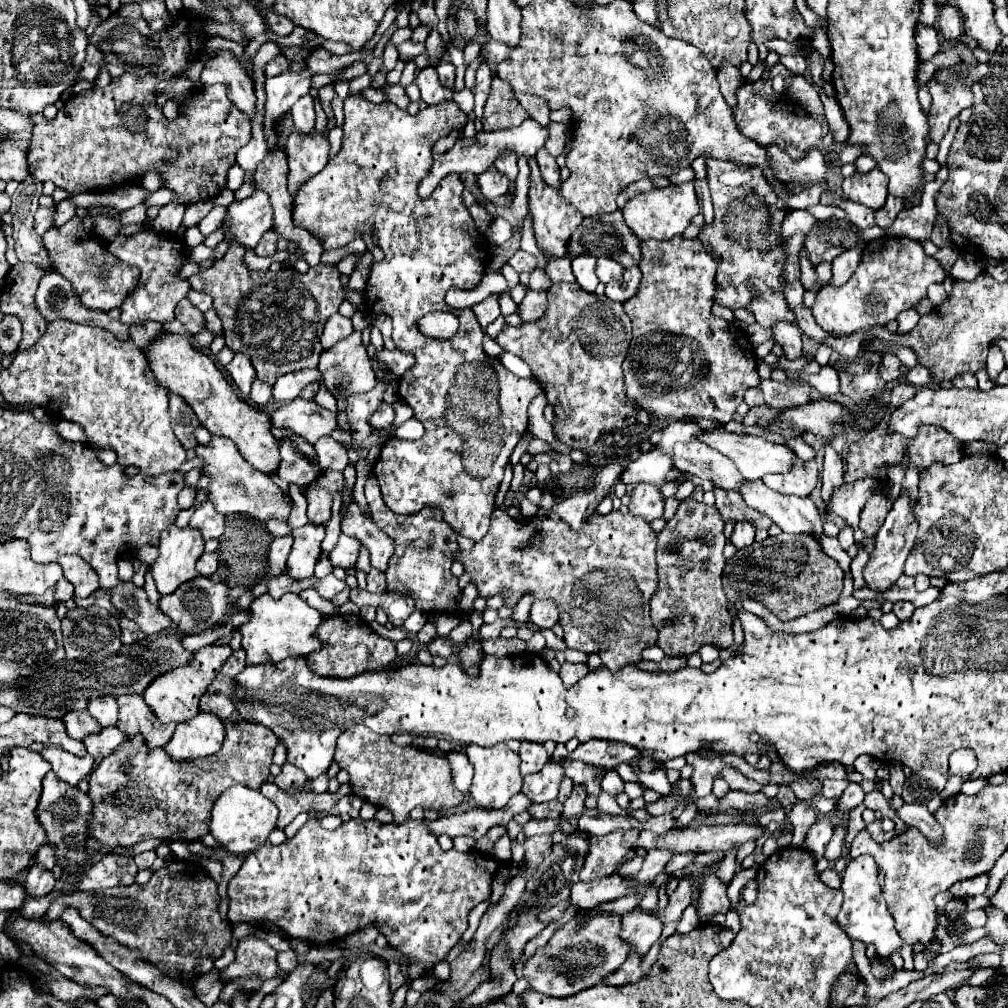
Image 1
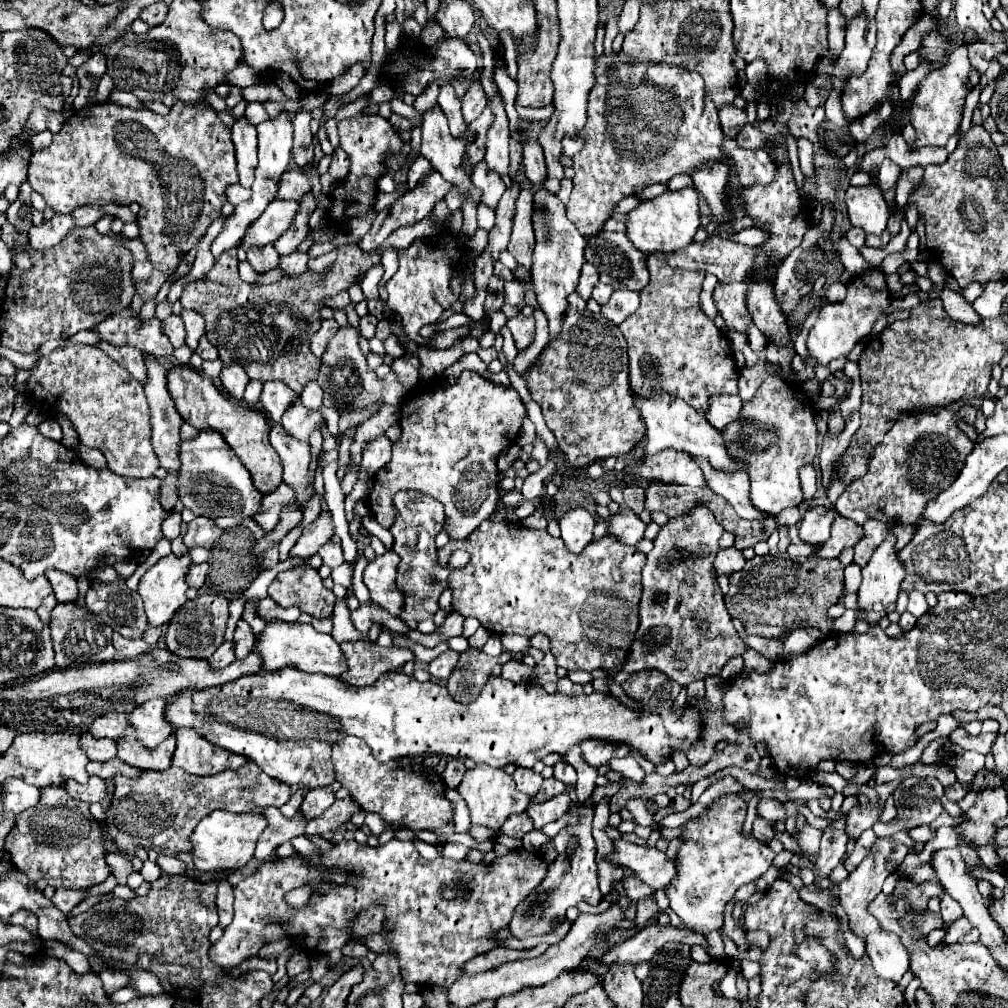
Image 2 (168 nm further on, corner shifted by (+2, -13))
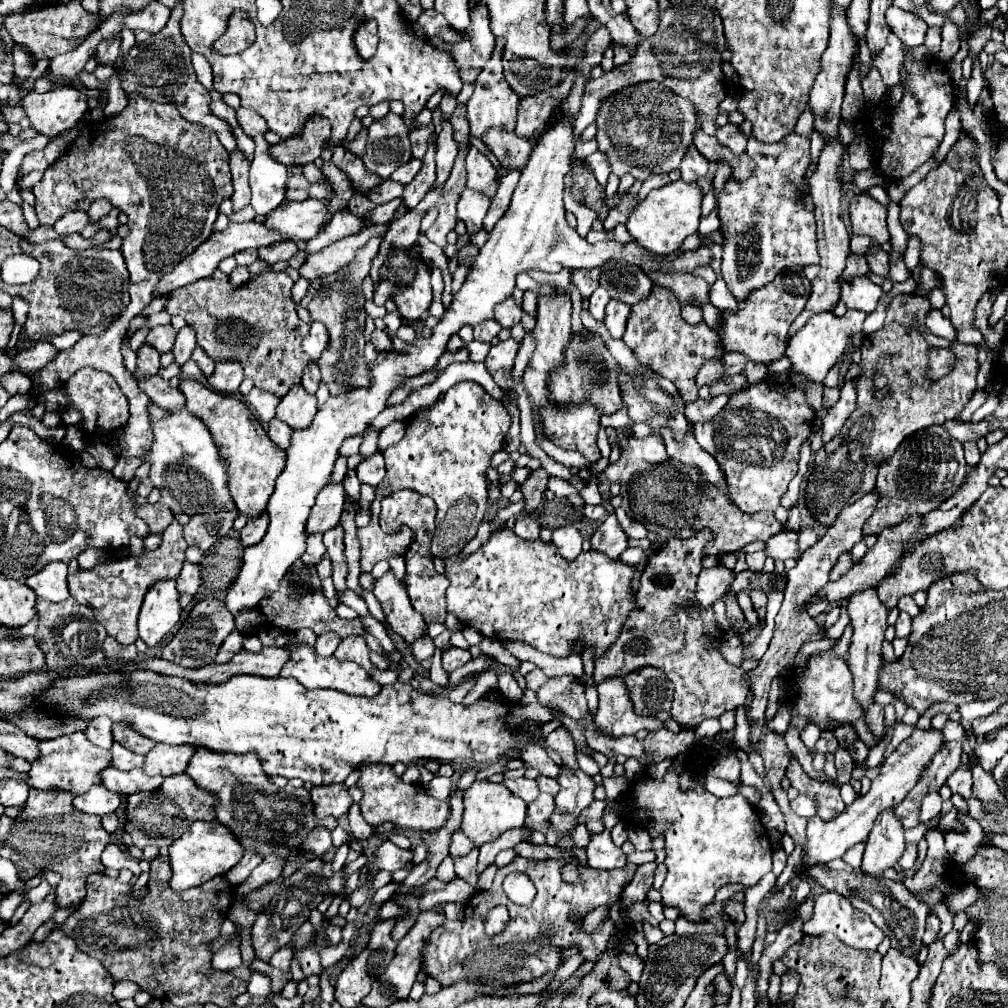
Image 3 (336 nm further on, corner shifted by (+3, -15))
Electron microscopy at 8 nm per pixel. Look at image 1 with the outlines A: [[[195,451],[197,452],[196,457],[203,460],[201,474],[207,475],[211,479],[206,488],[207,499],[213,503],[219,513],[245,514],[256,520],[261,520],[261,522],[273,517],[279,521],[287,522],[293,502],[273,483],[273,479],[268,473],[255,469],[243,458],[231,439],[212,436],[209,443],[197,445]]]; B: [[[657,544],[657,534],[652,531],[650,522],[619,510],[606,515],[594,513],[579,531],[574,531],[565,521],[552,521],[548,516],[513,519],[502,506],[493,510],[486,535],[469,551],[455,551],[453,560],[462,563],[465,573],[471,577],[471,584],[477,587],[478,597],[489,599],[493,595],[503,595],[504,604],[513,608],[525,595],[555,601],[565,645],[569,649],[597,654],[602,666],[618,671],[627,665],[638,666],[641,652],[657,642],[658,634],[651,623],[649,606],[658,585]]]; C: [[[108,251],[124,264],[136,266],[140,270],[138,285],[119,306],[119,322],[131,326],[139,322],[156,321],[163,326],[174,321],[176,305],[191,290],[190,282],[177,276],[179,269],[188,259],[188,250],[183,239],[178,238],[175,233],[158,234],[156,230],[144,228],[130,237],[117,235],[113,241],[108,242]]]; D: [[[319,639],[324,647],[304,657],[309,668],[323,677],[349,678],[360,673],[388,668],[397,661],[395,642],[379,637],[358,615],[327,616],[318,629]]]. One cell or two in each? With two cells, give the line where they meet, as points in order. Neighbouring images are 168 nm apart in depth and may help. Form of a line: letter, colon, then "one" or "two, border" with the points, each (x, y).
A: one
B: one
C: one
D: one

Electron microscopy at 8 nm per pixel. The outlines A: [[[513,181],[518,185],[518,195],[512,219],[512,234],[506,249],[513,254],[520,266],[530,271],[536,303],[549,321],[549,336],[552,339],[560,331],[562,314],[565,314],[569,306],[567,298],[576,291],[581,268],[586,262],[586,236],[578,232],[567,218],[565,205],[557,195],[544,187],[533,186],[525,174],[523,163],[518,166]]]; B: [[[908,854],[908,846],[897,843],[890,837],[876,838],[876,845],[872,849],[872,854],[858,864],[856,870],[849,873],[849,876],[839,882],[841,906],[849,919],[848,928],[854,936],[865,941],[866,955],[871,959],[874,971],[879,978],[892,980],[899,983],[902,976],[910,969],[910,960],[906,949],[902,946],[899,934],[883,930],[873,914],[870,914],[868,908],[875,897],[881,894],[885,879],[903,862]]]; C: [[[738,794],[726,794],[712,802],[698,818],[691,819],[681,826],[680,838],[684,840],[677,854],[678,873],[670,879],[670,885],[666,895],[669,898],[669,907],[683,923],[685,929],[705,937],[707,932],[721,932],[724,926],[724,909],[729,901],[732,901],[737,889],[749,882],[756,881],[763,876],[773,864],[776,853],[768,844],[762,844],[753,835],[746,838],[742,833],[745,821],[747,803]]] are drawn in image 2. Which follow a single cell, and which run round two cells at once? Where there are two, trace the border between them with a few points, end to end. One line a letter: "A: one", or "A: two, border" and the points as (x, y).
A: two, border (536, 188), (532, 198), (531, 222), (535, 243), (531, 255), (530, 270)
B: one
C: one

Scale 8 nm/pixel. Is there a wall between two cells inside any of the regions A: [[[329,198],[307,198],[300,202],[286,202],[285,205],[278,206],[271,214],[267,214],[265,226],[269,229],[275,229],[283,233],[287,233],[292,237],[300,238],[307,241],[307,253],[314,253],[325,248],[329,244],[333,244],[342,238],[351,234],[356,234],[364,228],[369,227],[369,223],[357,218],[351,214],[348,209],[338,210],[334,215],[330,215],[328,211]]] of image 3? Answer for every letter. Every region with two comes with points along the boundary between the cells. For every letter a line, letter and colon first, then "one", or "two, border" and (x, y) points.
A: two, border (331, 216), (328, 223), (307, 241)

